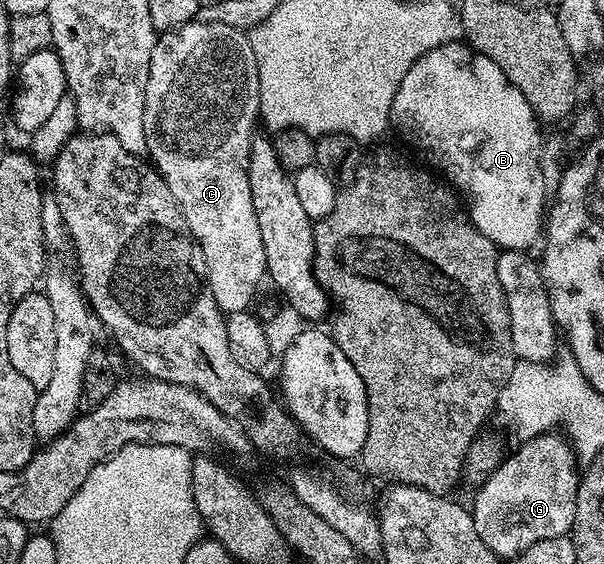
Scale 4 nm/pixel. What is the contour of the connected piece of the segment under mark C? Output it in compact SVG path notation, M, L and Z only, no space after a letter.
M187 22L175 30L162 31L156 37L153 48L153 60L149 60L149 84L145 84L145 140L147 141L147 154L159 175L169 184L169 192L173 192L173 200L177 200L180 212L185 216L185 224L191 229L199 242L201 252L205 256L207 265L207 279L209 288L213 292L213 300L217 300L217 308L223 310L224 315L241 312L248 309L255 298L255 289L259 281L264 281L267 272L265 260L265 244L261 244L261 228L257 228L257 212L253 212L253 195L249 192L249 152L251 142L257 137L255 122L260 121L259 116L259 69L257 56L253 56L253 44L244 31L229 28L229 24L216 22Z

